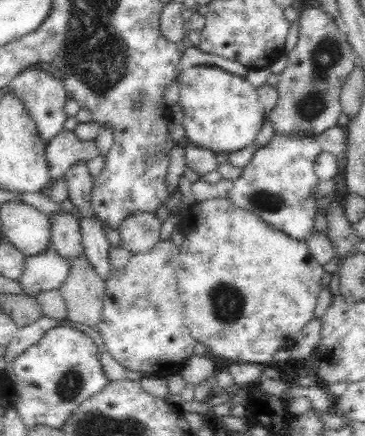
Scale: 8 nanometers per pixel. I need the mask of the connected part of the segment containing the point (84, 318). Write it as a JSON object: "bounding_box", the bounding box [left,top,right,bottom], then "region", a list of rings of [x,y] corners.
{"bounding_box":[58,253,105,330],"region":[[[84,253],[67,261],[70,270],[58,288],[66,303],[66,320],[97,330],[102,322],[105,280],[96,274]]]}

